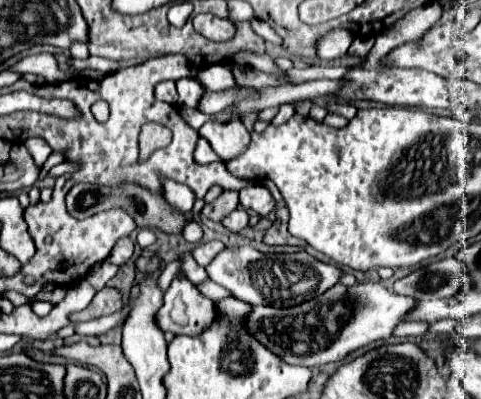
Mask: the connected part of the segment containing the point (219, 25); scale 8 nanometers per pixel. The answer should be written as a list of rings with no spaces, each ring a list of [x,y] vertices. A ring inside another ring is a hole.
[[[217,17],[217,21],[213,21],[213,29],[211,29],[211,25],[199,25],[197,33],[201,33],[203,37],[207,37],[211,41],[229,41],[237,33],[237,25],[231,23],[229,19]]]

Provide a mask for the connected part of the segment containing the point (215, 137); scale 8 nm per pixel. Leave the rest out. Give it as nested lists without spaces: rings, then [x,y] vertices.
[[[241,119],[229,121],[229,125],[215,125],[207,123],[199,129],[199,135],[205,137],[211,145],[211,149],[217,153],[217,157],[225,163],[235,157],[239,157],[249,143],[249,133]]]

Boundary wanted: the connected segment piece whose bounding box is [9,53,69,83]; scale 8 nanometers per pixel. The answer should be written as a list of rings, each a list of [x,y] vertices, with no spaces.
[[[39,53],[39,55],[23,57],[13,67],[9,67],[9,71],[21,74],[35,73],[35,75],[43,75],[49,83],[61,83],[61,81],[69,79],[65,73],[61,73],[57,69],[57,63],[55,63],[55,59],[49,53]]]

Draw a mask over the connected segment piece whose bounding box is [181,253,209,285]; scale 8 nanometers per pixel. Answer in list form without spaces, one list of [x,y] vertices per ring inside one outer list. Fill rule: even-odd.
[[[185,253],[185,255],[183,255],[181,271],[183,271],[183,273],[185,273],[185,277],[187,277],[191,283],[195,283],[195,285],[201,285],[201,283],[209,281],[207,271],[205,271],[201,265],[197,265],[197,263],[195,263],[195,259],[193,259],[189,253]]]

